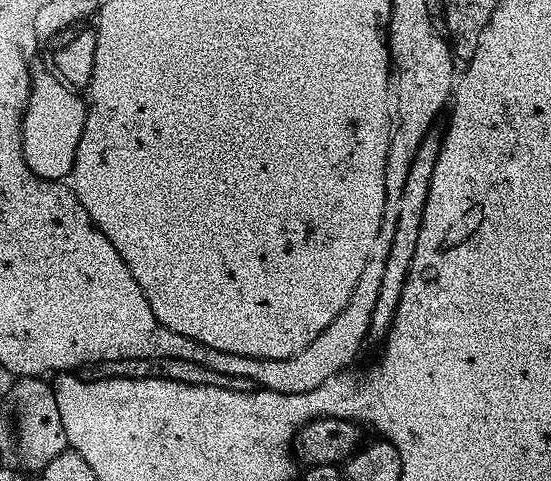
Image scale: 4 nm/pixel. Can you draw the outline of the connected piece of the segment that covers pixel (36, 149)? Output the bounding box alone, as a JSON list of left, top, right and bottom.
[21,70,87,180]

